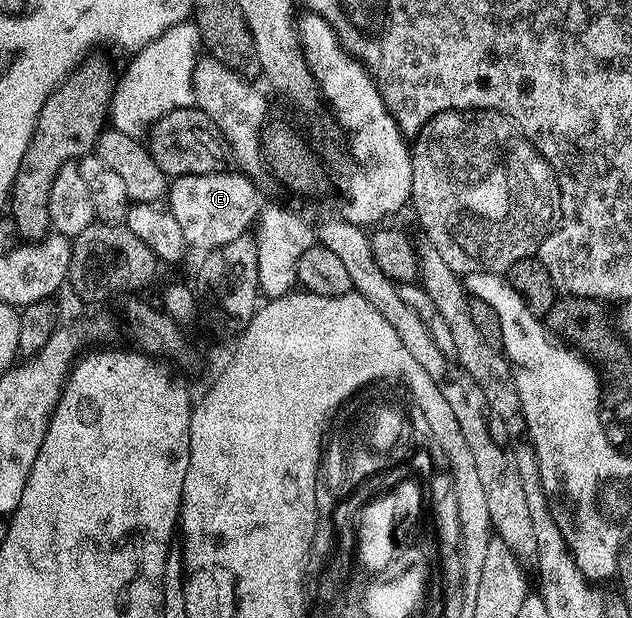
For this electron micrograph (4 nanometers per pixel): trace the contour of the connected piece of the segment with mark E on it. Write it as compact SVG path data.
M226 169L212 175L179 175L168 184L167 206L175 221L179 221L179 229L183 229L186 248L194 247L200 253L214 251L246 234L256 224L263 206L256 185L248 174L230 173Z

